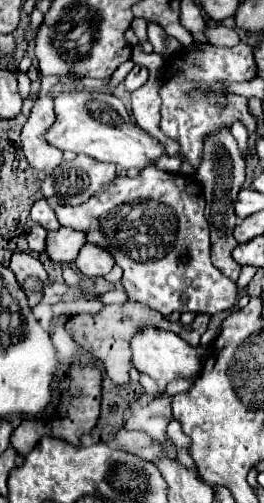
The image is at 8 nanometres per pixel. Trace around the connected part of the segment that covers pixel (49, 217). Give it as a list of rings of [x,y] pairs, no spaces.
[[[45,199],[35,201],[35,205],[31,207],[31,219],[45,229],[59,229],[59,221],[55,217],[55,211],[49,207],[49,203]]]

